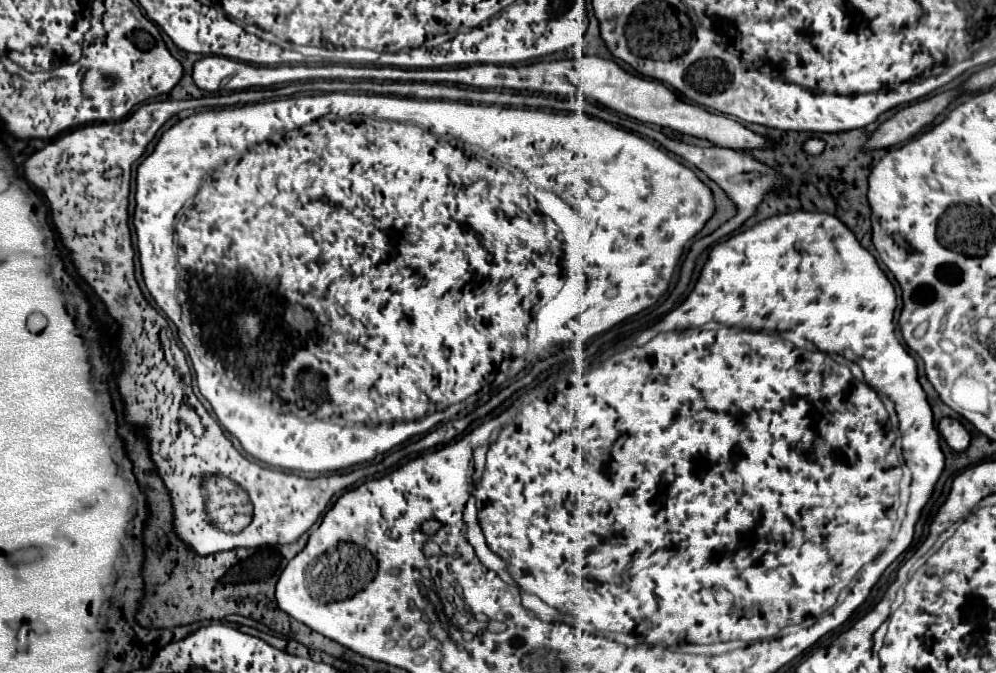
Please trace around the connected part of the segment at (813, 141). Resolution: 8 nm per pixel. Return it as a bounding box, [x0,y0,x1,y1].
[803,137,825,155]

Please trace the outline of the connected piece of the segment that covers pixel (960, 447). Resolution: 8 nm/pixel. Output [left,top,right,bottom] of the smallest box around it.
[939,417,971,453]

